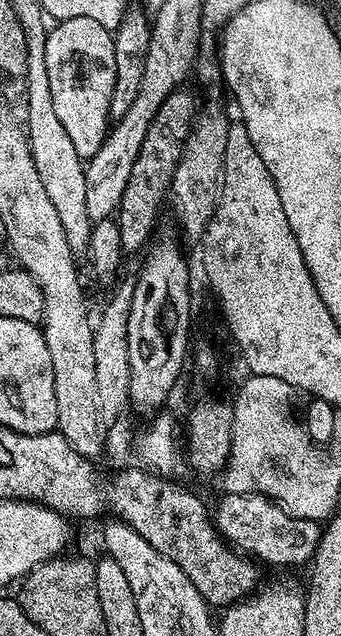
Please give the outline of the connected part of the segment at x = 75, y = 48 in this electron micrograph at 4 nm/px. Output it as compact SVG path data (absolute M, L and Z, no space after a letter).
M88 18L57 20L45 39L46 74L54 112L66 129L74 150L83 159L92 158L110 132L111 93L116 83L113 30Z

